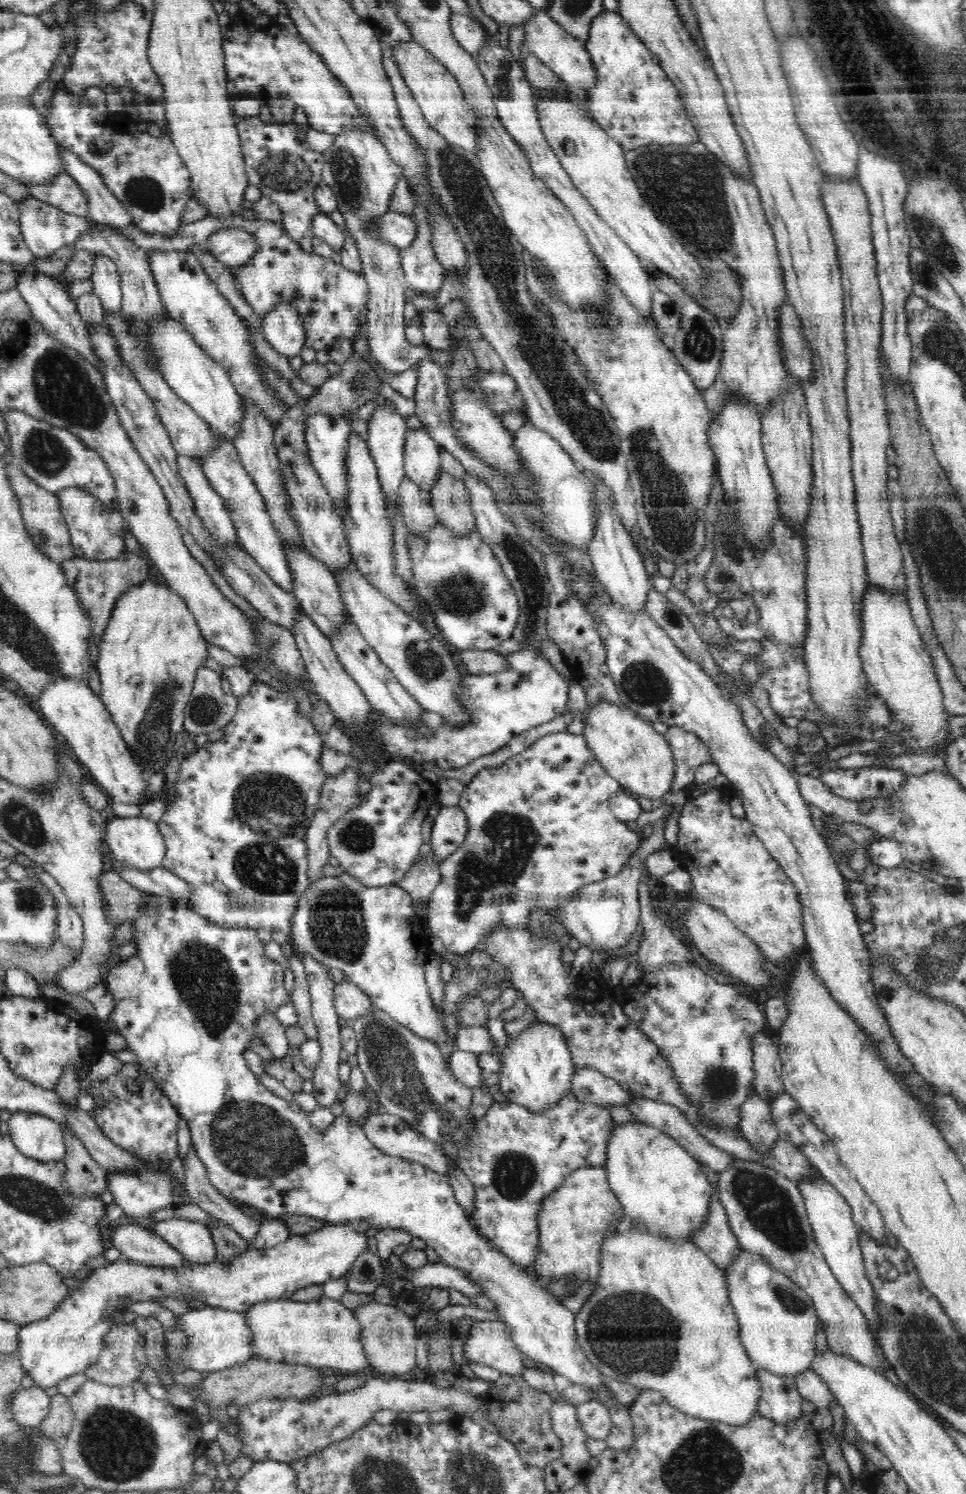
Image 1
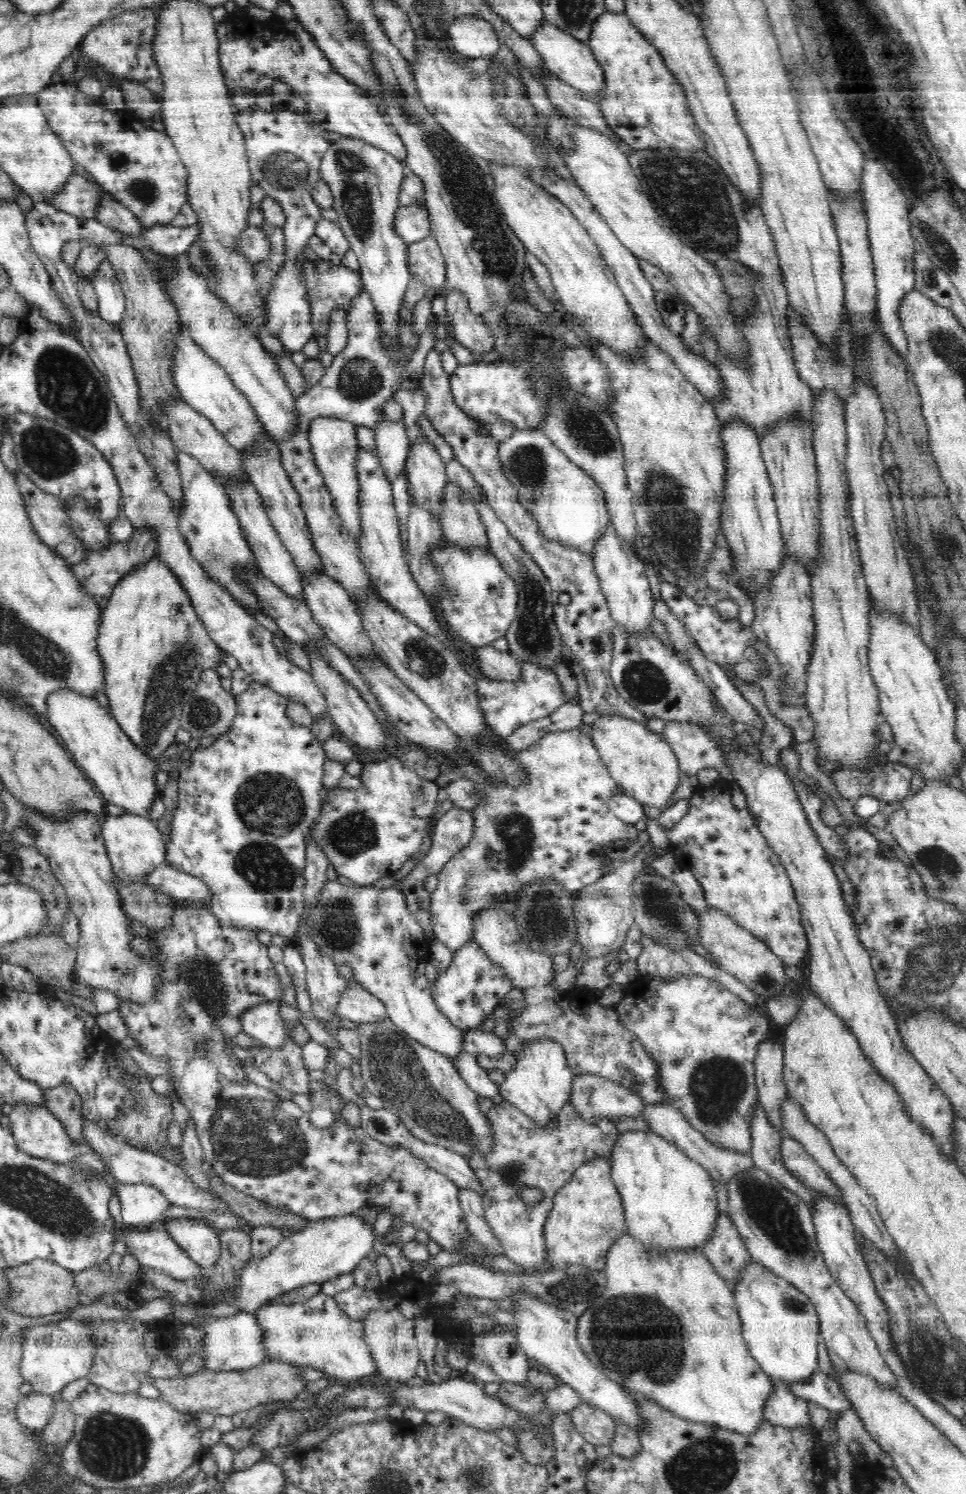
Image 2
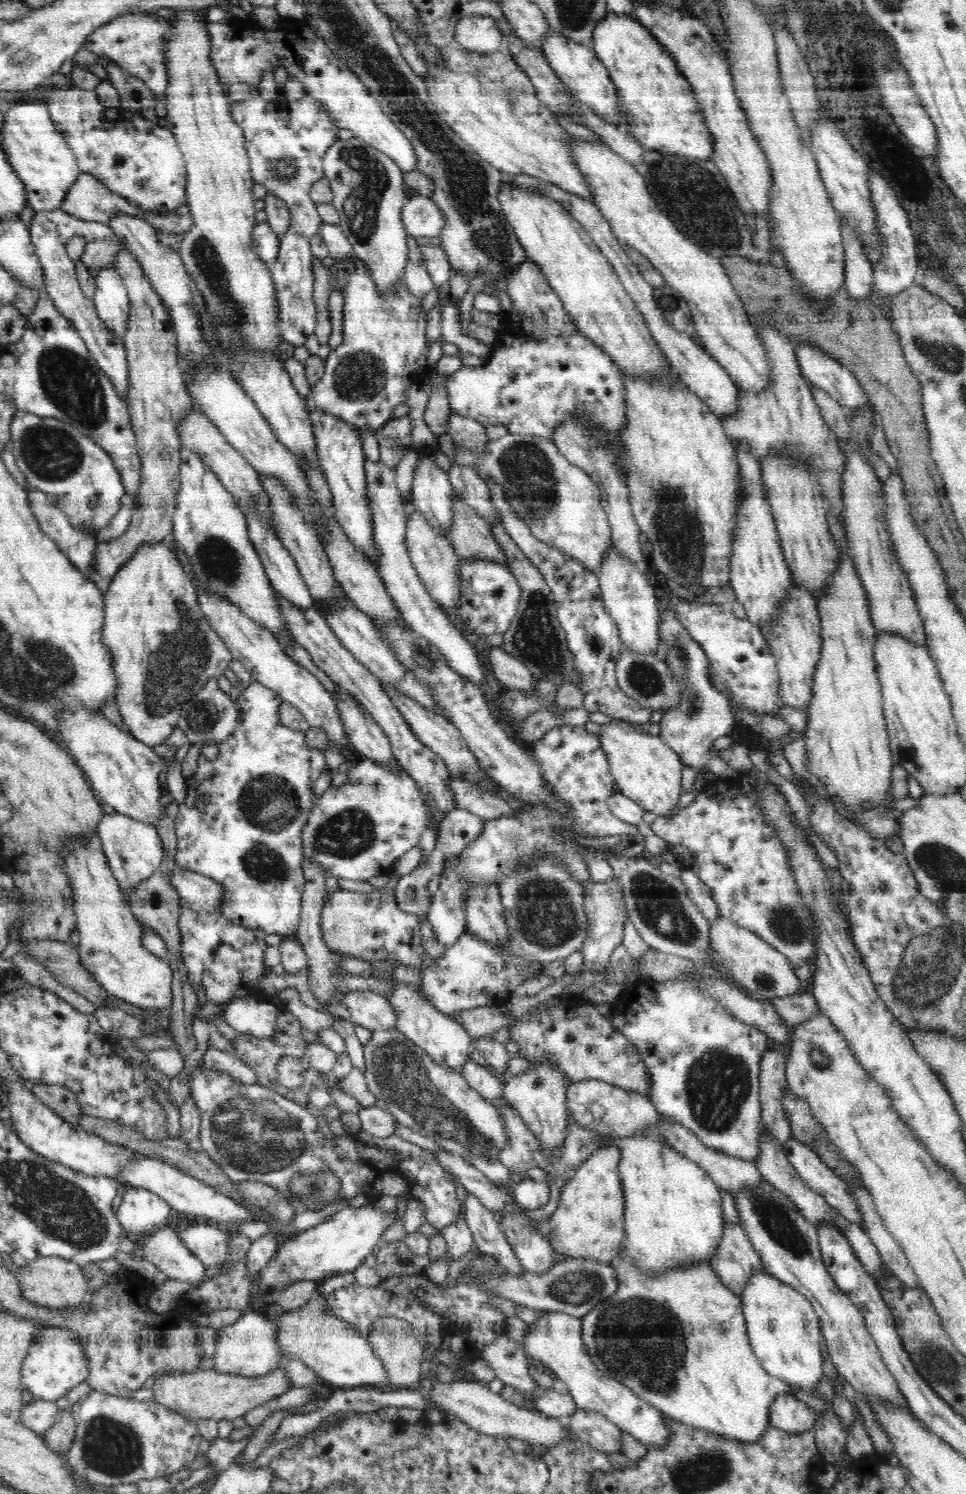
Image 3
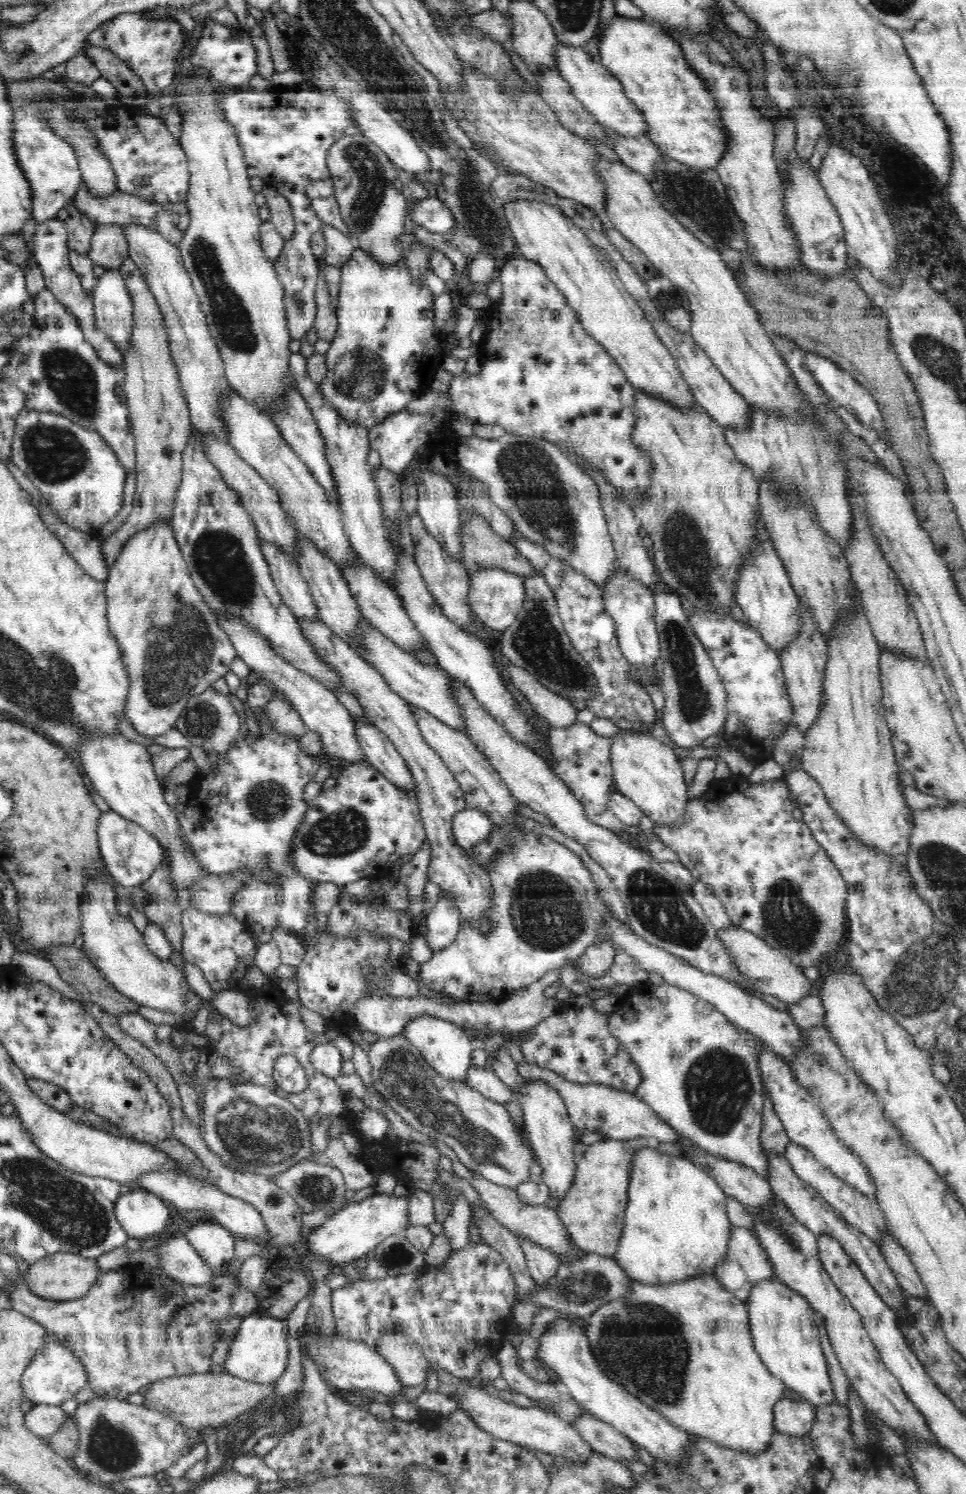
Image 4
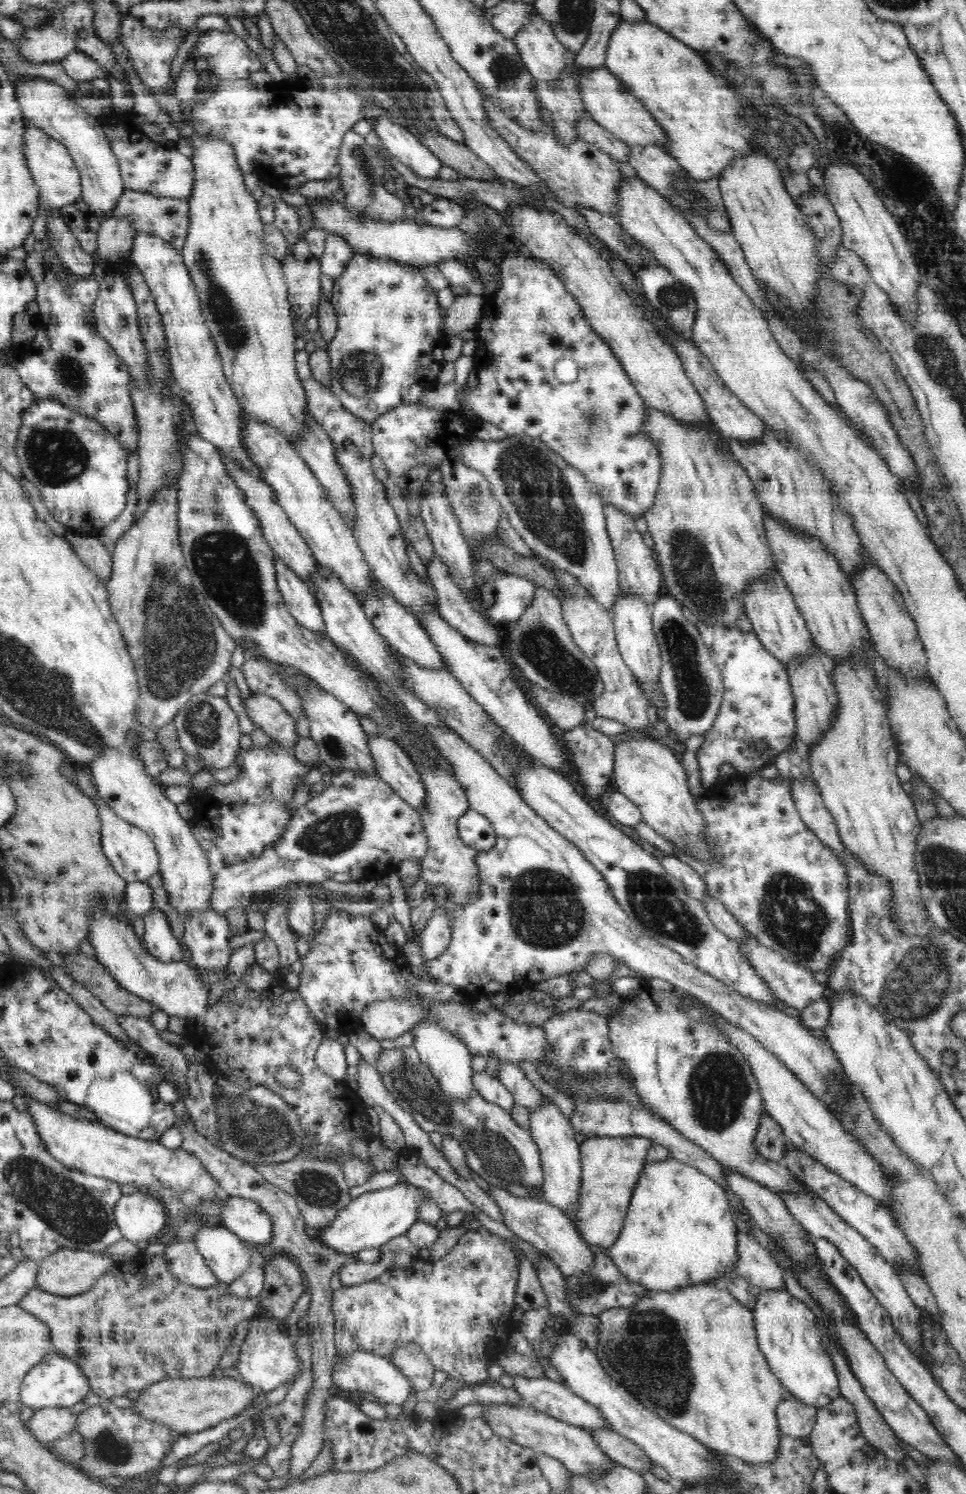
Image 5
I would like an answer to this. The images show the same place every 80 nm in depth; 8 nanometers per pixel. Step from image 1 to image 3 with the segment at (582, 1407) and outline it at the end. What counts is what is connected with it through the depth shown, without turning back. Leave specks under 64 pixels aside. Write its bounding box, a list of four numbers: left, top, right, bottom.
[568,1408,621,1452]

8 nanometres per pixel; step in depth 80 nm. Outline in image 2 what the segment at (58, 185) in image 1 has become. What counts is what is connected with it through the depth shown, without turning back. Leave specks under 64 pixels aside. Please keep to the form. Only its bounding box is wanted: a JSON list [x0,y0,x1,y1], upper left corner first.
[48,174,105,219]

